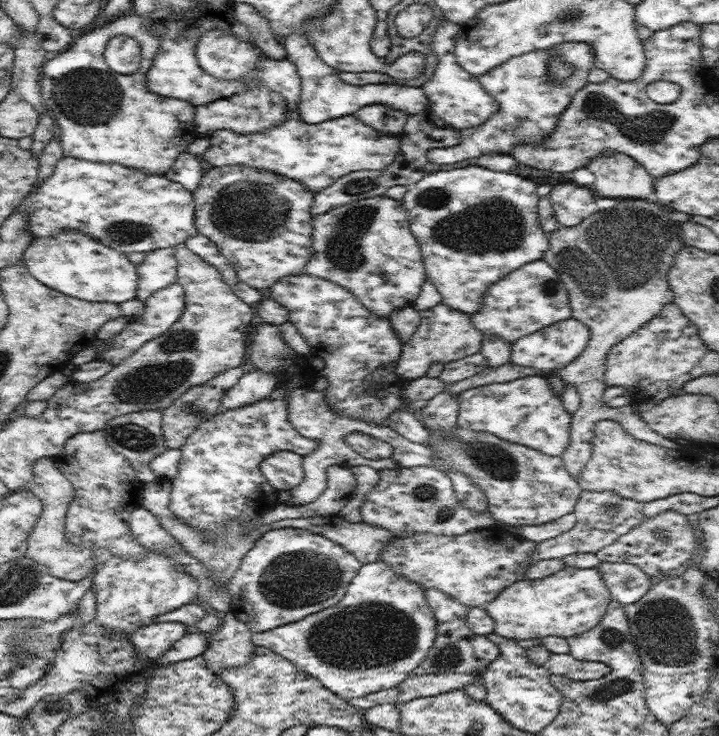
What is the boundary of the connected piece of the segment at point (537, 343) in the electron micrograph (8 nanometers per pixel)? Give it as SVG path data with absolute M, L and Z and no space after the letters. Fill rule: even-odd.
M571 316L569 319L561 320L560 323L551 324L542 330L515 340L511 346L510 361L520 366L537 368L540 372L559 370L576 360L584 352L590 337L590 329L583 322Z

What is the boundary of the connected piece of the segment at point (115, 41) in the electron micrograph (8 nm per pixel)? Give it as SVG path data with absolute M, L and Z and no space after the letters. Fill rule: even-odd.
M117 35L110 38L103 55L108 67L119 74L130 75L140 69L141 46L133 37Z

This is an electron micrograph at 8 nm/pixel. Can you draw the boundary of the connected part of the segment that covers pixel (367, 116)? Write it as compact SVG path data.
M368 104L357 110L354 115L364 124L390 135L399 134L409 117L405 112L385 104Z

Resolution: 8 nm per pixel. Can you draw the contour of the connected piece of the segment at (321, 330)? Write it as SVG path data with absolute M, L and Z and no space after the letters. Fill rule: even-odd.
M306 272L283 277L266 292L266 295L288 309L289 321L310 346L311 358L322 358L325 362L320 374L328 380L328 386L324 391L326 402L329 402L331 408L342 416L386 425L389 424L389 416L399 408L410 409L416 414L416 407L421 403L409 404L401 395L408 380L403 380L396 374L396 365L404 344L392 328L389 318L379 317L370 312L350 291L332 280L316 278L317 276L308 275Z

